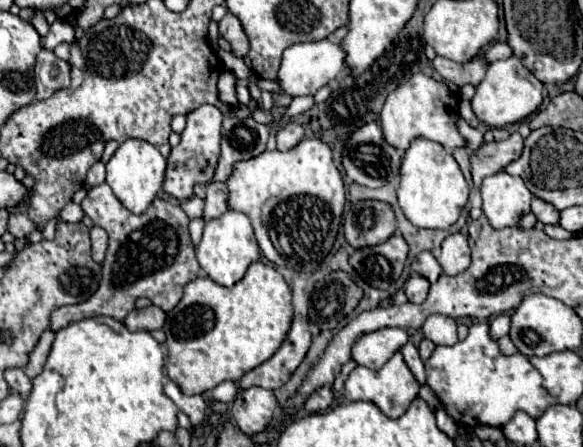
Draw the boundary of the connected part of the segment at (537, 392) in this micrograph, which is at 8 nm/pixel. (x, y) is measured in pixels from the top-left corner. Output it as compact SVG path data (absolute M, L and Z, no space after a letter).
M488 323L470 325L468 337L458 341L456 345L438 345L436 351L426 365L426 383L434 389L444 409L448 407L448 415L456 421L456 425L492 425L504 427L514 411L524 409L532 417L540 417L544 409L556 405L556 397L544 389L544 377L536 373L532 361L516 353L512 357L504 357L498 351L498 343L490 339Z

